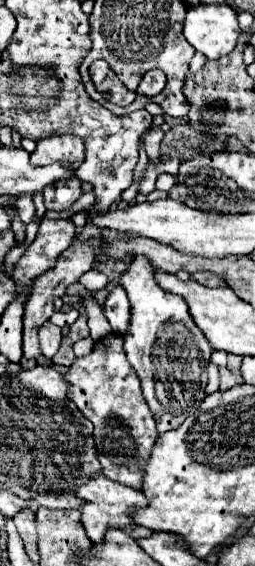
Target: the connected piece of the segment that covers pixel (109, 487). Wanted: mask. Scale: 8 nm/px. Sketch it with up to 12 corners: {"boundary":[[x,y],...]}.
{"boundary":[[102,473],[76,491],[92,543],[120,515],[146,507],[142,491]]}

